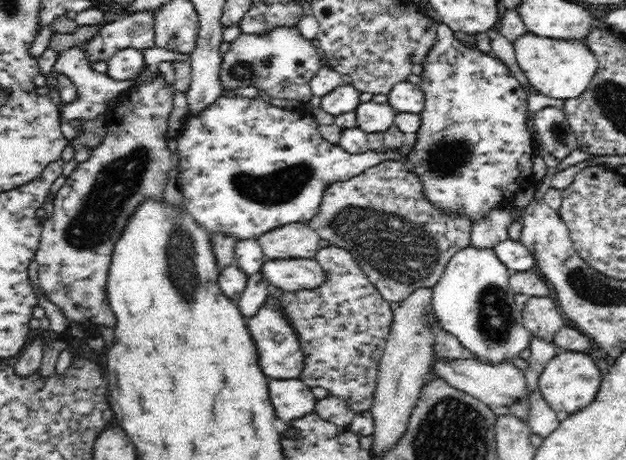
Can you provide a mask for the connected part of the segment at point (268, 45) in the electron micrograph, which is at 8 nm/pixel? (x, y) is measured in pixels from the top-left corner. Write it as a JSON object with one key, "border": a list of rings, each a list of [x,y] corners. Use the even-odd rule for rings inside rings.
{"border":[[[280,27],[264,35],[247,35],[241,33],[236,41],[230,43],[227,52],[223,53],[220,83],[224,91],[238,89],[238,87],[258,87],[258,89],[272,91],[272,98],[295,99],[306,103],[313,96],[310,80],[320,71],[322,55],[313,40],[306,39],[296,27]],[[284,73],[290,73],[290,97],[284,95]]]}

